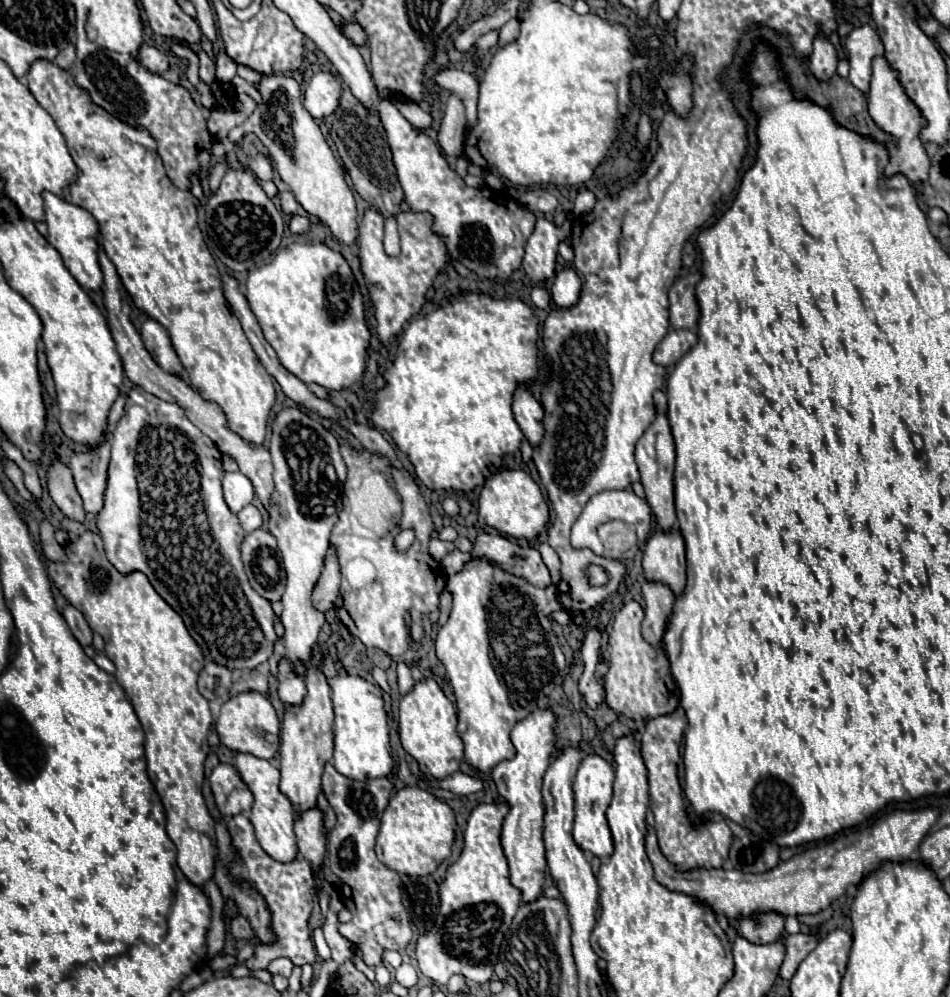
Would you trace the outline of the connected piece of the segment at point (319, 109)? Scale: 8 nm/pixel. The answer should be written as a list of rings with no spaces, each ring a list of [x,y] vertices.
[[[316,72],[304,92],[304,108],[316,118],[322,120],[330,116],[338,108],[338,100],[342,94],[342,84],[332,72]]]

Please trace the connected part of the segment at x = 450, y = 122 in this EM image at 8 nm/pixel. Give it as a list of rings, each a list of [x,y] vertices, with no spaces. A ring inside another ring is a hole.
[[[452,94],[446,104],[442,126],[438,130],[438,144],[446,154],[454,154],[454,156],[460,154],[464,144],[464,126],[466,126],[464,102],[460,96]]]

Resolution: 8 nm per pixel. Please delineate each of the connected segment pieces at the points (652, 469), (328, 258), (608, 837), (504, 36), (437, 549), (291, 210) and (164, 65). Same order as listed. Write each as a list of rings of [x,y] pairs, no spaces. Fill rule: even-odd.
[[[658,414],[656,420],[648,426],[644,436],[636,444],[636,464],[640,470],[640,482],[646,490],[646,502],[656,514],[656,524],[664,530],[676,526],[676,510],[674,510],[674,462],[676,462],[676,448],[672,430],[668,424],[666,414]]]
[[[290,244],[270,264],[250,272],[246,282],[246,298],[258,318],[264,338],[276,350],[280,364],[284,364],[284,368],[288,368],[288,372],[302,382],[316,382],[326,390],[342,390],[352,386],[364,374],[370,330],[364,318],[364,300],[360,288],[342,254],[330,250],[326,244]]]
[[[598,754],[586,756],[582,760],[573,782],[574,840],[582,850],[592,852],[600,860],[606,860],[614,852],[614,842],[612,842],[612,834],[608,828],[608,820],[606,820],[606,810],[612,800],[612,784],[614,784],[614,768],[608,760],[604,760]]]
[[[511,19],[501,29],[499,33],[498,45],[503,46],[519,36],[520,23],[518,19]]]
[[[432,538],[430,540],[430,554],[432,554],[434,560],[442,560],[452,550],[454,550],[454,544],[452,542],[444,542],[440,538]]]
[[[280,192],[280,208],[284,214],[296,214],[296,198],[292,192]]]
[[[142,44],[138,48],[138,56],[140,56],[140,64],[144,64],[144,68],[150,70],[150,72],[160,74],[160,72],[168,70],[168,58],[160,50],[156,50],[152,46]]]

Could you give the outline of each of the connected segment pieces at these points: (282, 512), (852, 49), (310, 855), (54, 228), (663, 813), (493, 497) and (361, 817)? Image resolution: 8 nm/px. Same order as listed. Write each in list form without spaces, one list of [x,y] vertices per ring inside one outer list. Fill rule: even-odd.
[[[284,408],[274,418],[270,454],[276,482],[268,510],[270,534],[278,540],[282,564],[286,570],[286,592],[282,596],[284,610],[280,614],[280,620],[286,628],[286,654],[278,664],[278,698],[282,706],[300,706],[306,696],[306,684],[304,676],[300,676],[296,668],[314,658],[320,626],[326,622],[324,614],[312,604],[312,590],[324,566],[330,532],[338,522],[338,512],[342,510],[346,464],[340,456],[336,438],[318,420],[312,420],[298,408]],[[330,466],[334,472],[328,472]]]
[[[862,26],[848,34],[846,50],[850,60],[850,74],[848,80],[858,88],[868,92],[870,78],[872,78],[872,60],[876,56],[884,56],[884,46],[880,36],[870,28]]]
[[[312,808],[296,818],[294,834],[298,840],[300,856],[308,860],[312,874],[318,878],[326,852],[326,828],[322,822],[322,812],[318,808]]]
[[[42,192],[42,198],[44,198],[44,212],[46,212],[46,224],[48,224],[48,242],[60,252],[64,266],[78,280],[82,288],[98,290],[102,286],[102,272],[100,272],[98,254],[96,254],[98,250],[96,220],[84,208],[70,204],[52,192]]]
[[[676,708],[668,716],[650,720],[646,724],[646,732],[641,737],[641,754],[648,772],[650,808],[656,820],[654,828],[658,834],[660,852],[668,858],[670,864],[674,864],[674,868],[680,868],[680,872],[686,872],[692,868],[720,868],[728,858],[732,832],[722,818],[714,818],[714,830],[696,830],[686,816],[686,804],[678,782],[680,742],[682,742],[684,728],[686,728],[684,710]]]
[[[500,470],[484,482],[478,500],[478,522],[510,538],[534,540],[548,524],[548,504],[538,484],[524,470]]]
[[[328,762],[322,774],[322,788],[328,804],[336,812],[336,826],[328,834],[328,862],[330,870],[346,884],[352,892],[354,914],[352,920],[340,924],[340,934],[350,940],[366,966],[382,966],[384,950],[402,952],[412,940],[410,918],[402,906],[400,876],[384,866],[374,852],[374,842],[380,826],[382,812],[390,800],[392,784],[388,778],[370,778],[370,780],[350,780],[334,770]]]

